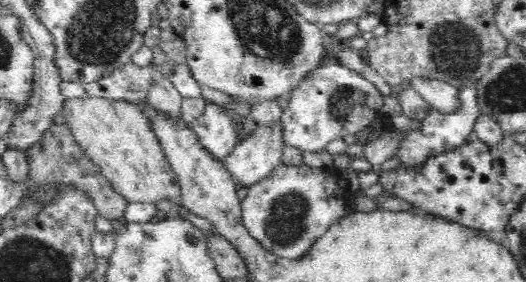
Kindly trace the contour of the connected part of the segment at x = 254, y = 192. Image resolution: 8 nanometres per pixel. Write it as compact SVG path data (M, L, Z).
M302 163L298 166L279 164L263 181L255 183L248 188L248 192L241 201L242 222L245 228L255 237L265 248L271 252L287 259L297 259L305 255L313 244L322 236L325 236L339 221L344 213L344 205L347 204L350 193L338 186L339 174L331 174L325 167L313 168Z

